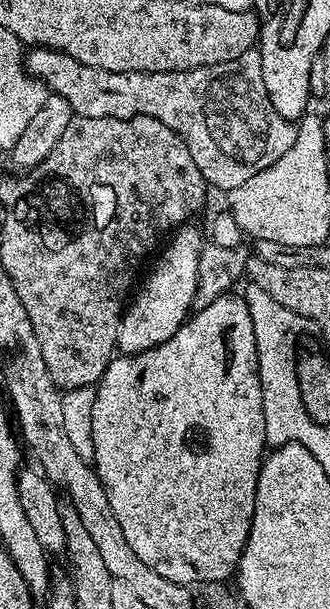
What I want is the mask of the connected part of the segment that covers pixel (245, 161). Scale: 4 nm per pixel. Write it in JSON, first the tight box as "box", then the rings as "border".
{"box":[25,48,297,192],"border":[[[46,48],[32,49],[26,55],[25,65],[34,77],[45,83],[50,93],[59,94],[68,102],[71,106],[72,115],[80,118],[134,118],[136,114],[144,114],[150,118],[161,120],[161,124],[173,128],[185,140],[185,144],[189,148],[189,156],[193,156],[193,161],[197,163],[197,168],[201,168],[201,176],[206,180],[208,187],[215,189],[216,186],[220,192],[237,188],[237,184],[245,184],[245,180],[249,180],[249,176],[257,176],[257,172],[261,172],[265,168],[269,168],[269,164],[281,160],[281,156],[285,156],[285,152],[289,152],[289,148],[293,148],[293,140],[297,129],[296,123],[283,118],[281,112],[277,112],[277,108],[273,108],[273,104],[269,104],[269,92],[265,92],[265,80],[261,76],[261,56],[258,49],[245,52],[241,56],[237,56],[237,60],[229,60],[225,64],[213,64],[212,66],[202,66],[192,70],[174,70],[168,74],[109,72],[105,68],[93,68],[89,64],[81,64],[77,60],[73,60],[73,56]]]}

